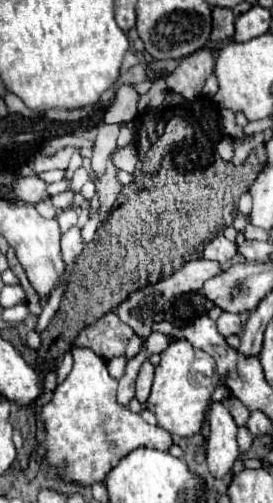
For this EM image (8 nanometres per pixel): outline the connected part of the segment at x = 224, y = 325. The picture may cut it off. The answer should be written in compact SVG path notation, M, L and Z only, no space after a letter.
M221 313L221 317L217 319L217 329L223 337L229 335L237 335L241 333L241 319L235 313Z

